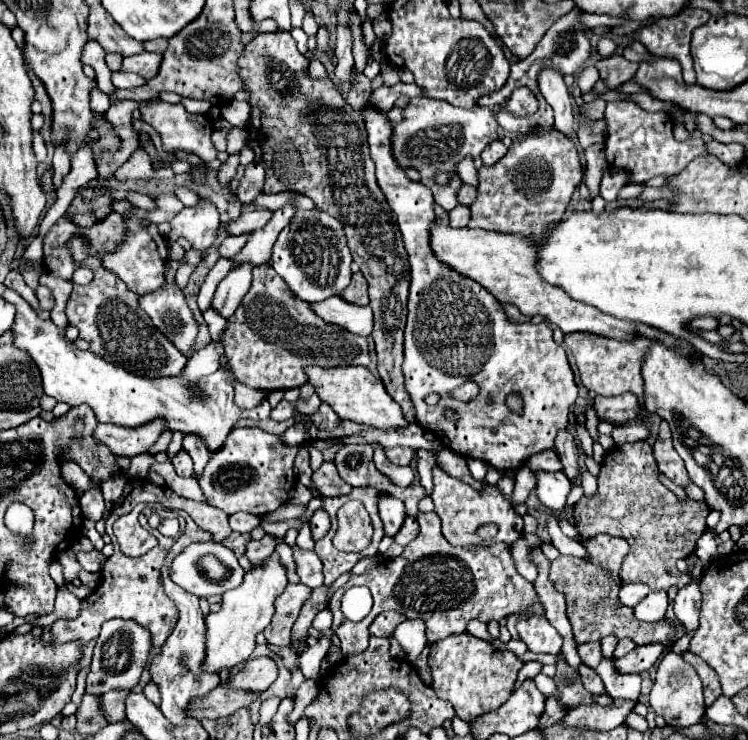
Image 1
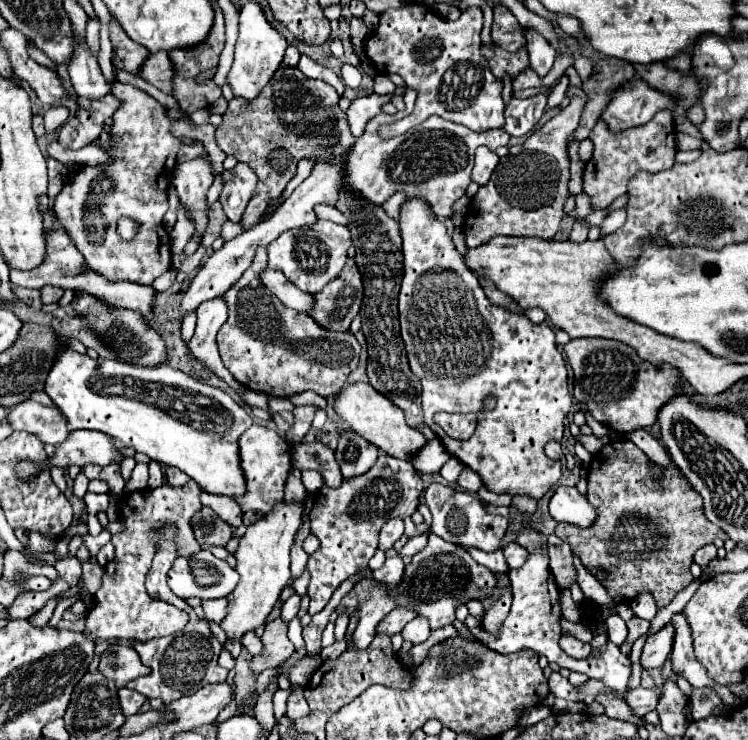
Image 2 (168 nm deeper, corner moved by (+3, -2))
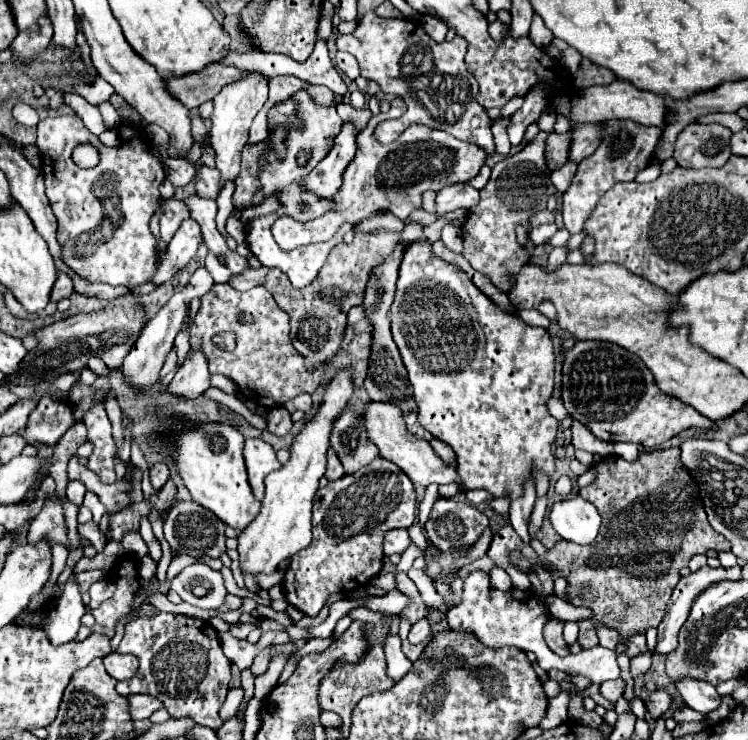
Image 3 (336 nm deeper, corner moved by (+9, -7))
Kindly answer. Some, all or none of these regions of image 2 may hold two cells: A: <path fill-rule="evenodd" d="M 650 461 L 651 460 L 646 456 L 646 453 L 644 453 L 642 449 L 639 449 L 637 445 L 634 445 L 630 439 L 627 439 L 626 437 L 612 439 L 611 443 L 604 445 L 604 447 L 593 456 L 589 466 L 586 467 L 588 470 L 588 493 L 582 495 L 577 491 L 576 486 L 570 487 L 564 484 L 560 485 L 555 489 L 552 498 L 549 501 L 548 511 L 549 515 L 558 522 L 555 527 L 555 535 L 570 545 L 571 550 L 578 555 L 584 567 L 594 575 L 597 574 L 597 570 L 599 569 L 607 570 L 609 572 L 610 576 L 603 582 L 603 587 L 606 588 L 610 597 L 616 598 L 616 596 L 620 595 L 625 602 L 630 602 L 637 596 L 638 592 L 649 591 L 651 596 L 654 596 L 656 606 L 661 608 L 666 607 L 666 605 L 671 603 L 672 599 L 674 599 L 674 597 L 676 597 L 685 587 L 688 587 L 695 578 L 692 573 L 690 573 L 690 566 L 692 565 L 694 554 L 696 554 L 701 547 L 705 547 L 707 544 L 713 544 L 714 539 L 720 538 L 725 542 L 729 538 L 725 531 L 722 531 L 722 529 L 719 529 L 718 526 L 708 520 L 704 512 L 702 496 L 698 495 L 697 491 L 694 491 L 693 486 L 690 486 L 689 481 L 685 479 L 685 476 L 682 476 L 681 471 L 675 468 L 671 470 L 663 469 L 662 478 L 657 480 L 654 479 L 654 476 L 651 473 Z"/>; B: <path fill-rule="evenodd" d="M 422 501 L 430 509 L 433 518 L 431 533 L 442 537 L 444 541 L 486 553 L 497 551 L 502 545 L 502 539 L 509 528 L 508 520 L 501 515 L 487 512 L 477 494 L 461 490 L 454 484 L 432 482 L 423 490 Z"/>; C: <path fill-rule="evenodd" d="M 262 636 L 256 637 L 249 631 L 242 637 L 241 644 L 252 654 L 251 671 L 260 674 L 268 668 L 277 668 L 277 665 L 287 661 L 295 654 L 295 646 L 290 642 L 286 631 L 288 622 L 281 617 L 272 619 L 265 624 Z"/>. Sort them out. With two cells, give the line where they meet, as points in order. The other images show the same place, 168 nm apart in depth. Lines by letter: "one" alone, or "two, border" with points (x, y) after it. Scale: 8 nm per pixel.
A: two, border (585, 495), (596, 512), (596, 517), (591, 523), (581, 526), (566, 521), (558, 522)
B: one
C: two, border (258, 638), (261, 640), (262, 653), (253, 657)

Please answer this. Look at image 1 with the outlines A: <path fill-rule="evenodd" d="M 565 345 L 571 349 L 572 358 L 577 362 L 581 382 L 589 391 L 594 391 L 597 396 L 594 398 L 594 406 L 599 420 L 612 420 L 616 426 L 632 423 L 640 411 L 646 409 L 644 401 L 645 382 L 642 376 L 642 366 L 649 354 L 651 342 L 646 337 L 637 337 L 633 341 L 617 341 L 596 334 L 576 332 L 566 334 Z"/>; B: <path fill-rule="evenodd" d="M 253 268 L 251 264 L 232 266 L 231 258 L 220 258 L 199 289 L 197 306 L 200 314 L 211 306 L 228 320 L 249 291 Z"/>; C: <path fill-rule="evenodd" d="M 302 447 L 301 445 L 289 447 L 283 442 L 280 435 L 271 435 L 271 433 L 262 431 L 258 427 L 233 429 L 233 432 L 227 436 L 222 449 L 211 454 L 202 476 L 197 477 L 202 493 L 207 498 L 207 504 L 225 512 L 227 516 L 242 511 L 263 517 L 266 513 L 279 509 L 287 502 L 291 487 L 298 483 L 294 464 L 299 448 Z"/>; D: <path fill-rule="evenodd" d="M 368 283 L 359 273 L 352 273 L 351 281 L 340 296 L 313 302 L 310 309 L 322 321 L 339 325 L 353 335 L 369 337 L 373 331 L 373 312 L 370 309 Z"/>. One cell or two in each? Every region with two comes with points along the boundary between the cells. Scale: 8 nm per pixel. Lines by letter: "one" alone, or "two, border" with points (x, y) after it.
A: two, border (597, 396), (611, 397), (627, 391), (636, 398), (637, 407), (640, 410)
B: two, border (232, 266), (214, 290), (210, 305)
C: one
D: two, border (340, 296), (350, 303), (368, 305)

